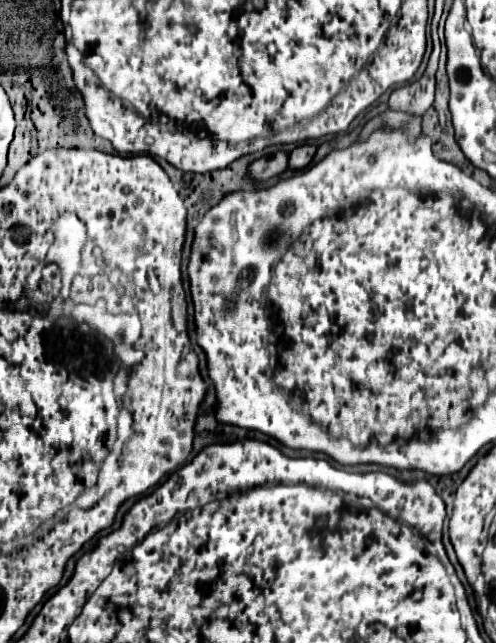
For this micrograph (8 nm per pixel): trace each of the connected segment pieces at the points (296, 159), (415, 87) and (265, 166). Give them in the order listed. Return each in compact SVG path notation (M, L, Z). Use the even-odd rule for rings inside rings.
M304 144L304 146L294 148L290 152L290 168L292 170L300 170L300 168L308 166L312 156L314 156L314 152L316 152L316 146L312 146L312 144Z
M430 60L426 66L426 72L422 74L420 80L396 88L390 95L389 108L394 111L410 112L410 114L422 116L434 102L436 68L438 68L438 62Z
M276 152L274 156L264 156L250 166L250 176L256 180L270 180L288 168L288 152Z

